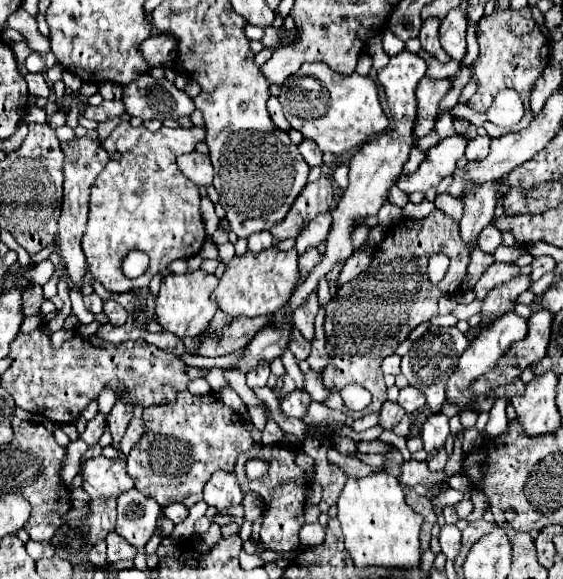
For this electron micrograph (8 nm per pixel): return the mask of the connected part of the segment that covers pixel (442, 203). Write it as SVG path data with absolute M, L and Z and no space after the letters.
M441 193L435 197L435 207L441 209L443 213L447 213L449 217L453 217L455 221L461 219L463 215L463 205L461 205L461 199L453 199L453 195L449 193Z

